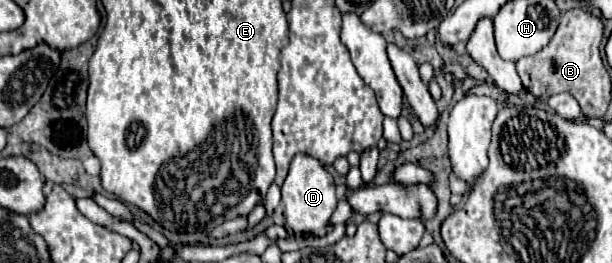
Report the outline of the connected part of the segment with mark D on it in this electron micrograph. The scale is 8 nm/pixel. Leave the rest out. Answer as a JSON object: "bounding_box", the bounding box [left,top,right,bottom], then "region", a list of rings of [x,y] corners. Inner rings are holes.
{"bounding_box":[281,152,337,236],"region":[[[299,152],[289,168],[289,174],[281,186],[281,204],[283,204],[283,214],[287,218],[287,226],[291,226],[291,230],[295,234],[303,234],[303,232],[311,232],[315,236],[325,236],[327,232],[331,232],[331,226],[327,224],[331,214],[337,208],[337,196],[335,196],[335,182],[333,176],[325,170],[325,166],[309,156],[307,152]]]}

